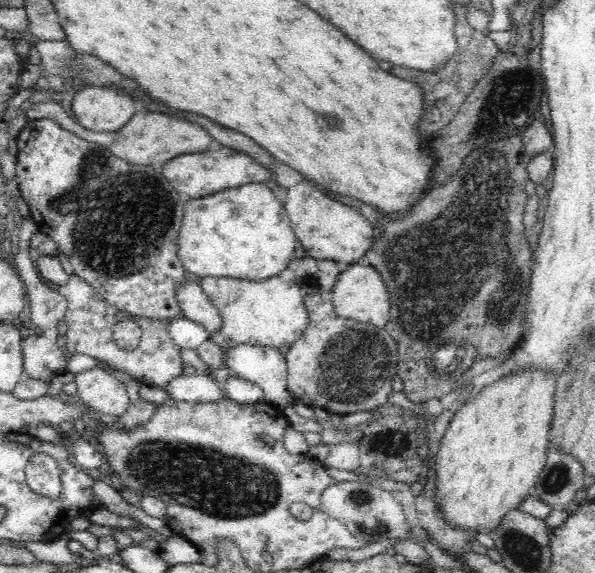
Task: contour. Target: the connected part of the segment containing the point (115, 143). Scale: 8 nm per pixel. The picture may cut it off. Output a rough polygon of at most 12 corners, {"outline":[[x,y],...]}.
{"outline":[[32,99],[47,118],[131,164],[205,152],[213,138],[187,120],[138,108],[115,132],[75,124],[60,103]]}

